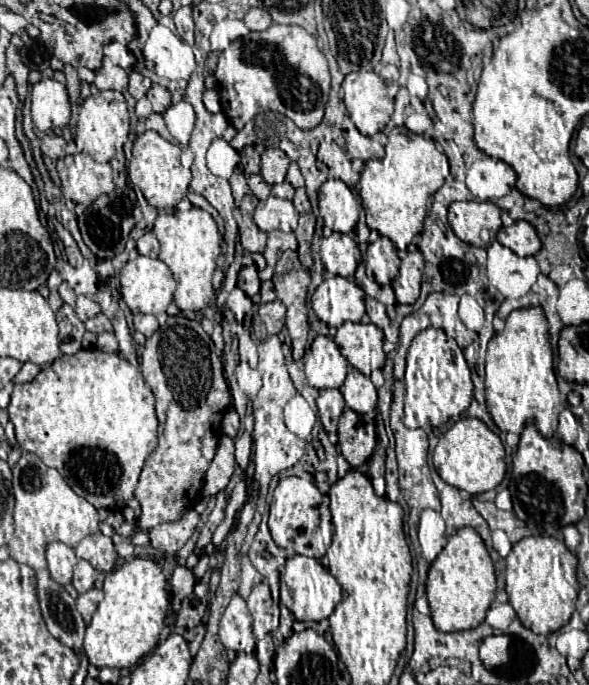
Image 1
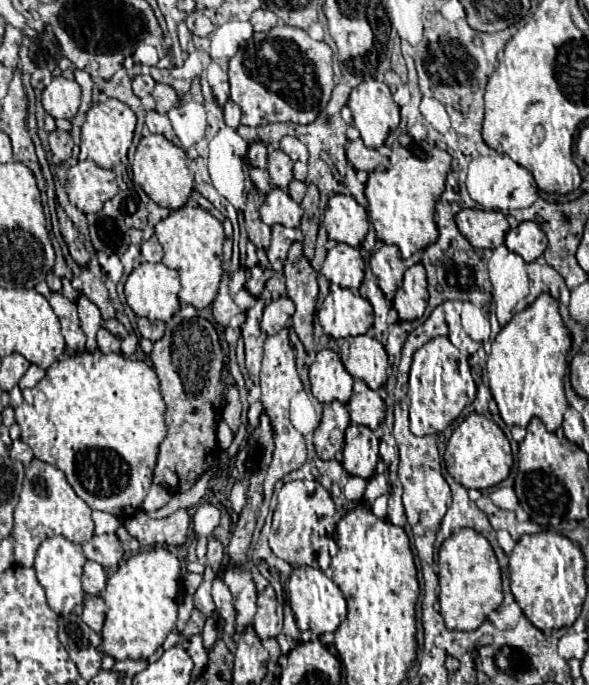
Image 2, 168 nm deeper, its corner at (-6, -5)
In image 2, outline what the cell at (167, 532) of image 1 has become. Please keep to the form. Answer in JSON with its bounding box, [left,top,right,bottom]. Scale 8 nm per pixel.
[125,509,193,547]

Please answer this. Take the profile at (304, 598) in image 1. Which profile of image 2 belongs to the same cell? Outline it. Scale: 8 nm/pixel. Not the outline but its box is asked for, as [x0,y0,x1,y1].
[287,567,347,637]

